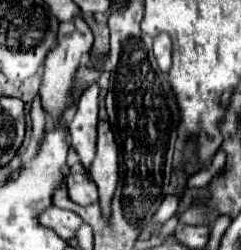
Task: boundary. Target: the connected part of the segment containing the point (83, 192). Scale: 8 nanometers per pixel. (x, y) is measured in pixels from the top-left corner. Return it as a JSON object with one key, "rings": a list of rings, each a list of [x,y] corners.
{"rings":[[[75,163],[69,169],[65,183],[67,183],[67,191],[69,191],[71,201],[75,201],[79,205],[93,205],[99,201],[97,185],[91,181],[87,169],[81,163]]]}

